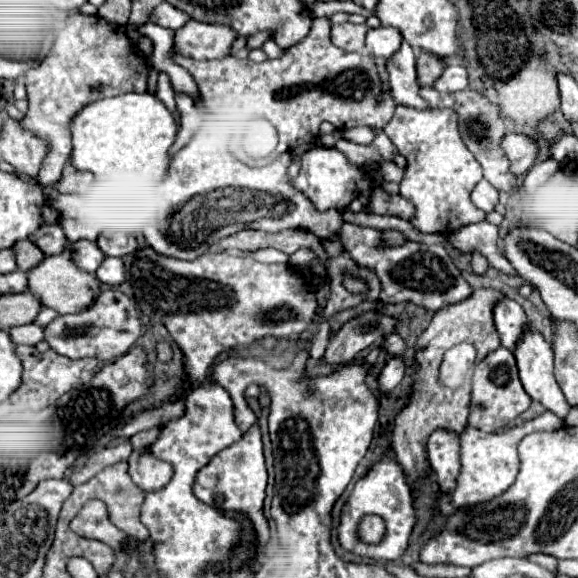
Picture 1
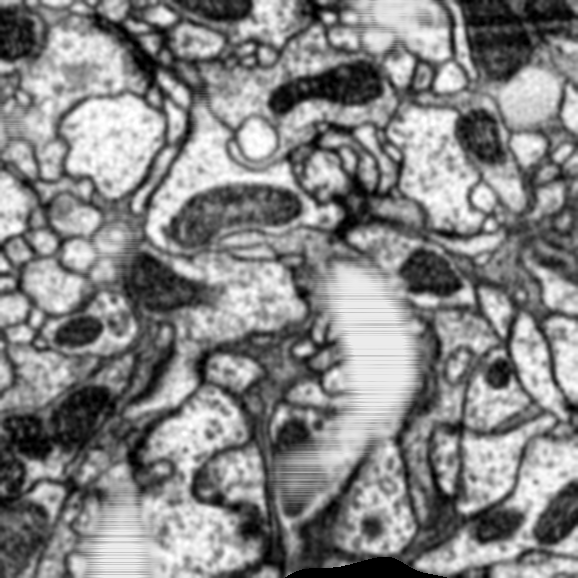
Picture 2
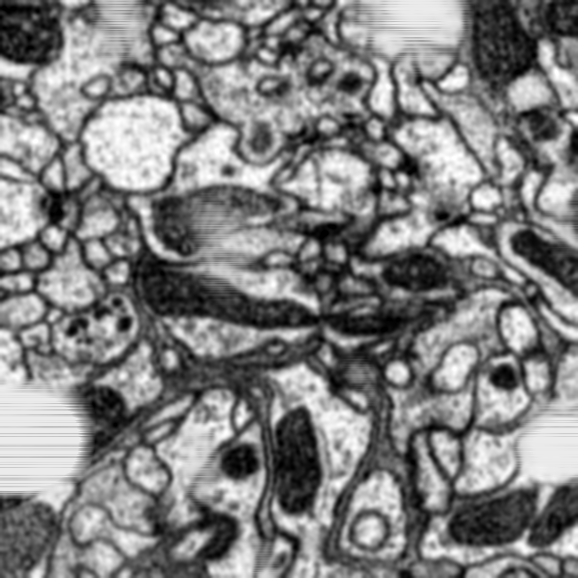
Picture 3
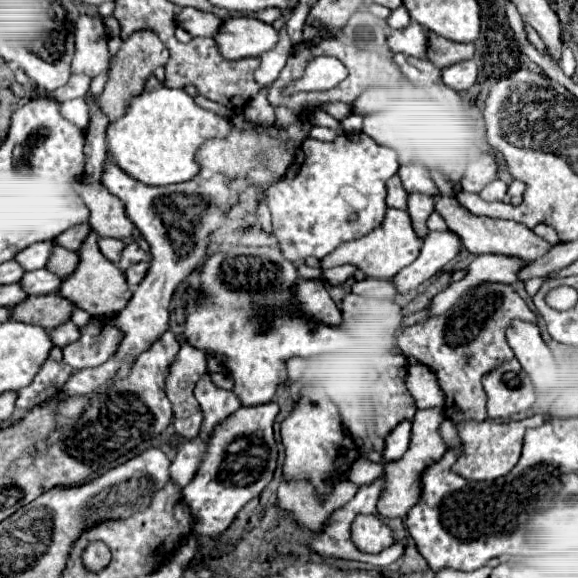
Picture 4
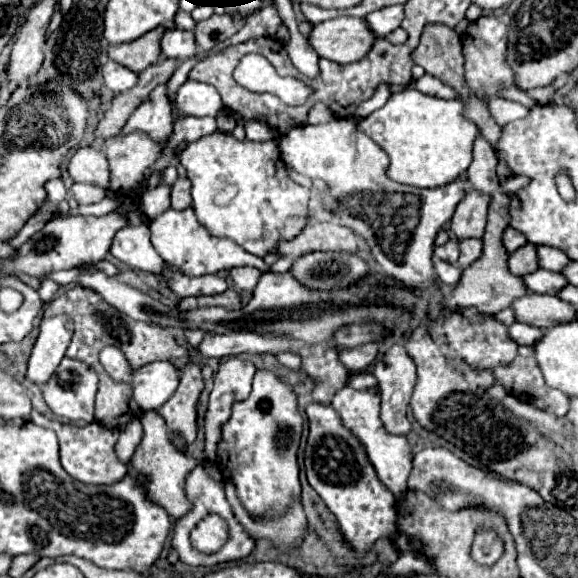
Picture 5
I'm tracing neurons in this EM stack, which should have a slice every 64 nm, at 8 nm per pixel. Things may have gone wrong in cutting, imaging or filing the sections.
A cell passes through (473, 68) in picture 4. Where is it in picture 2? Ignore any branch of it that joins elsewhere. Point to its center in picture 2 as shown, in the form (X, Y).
(449, 78)

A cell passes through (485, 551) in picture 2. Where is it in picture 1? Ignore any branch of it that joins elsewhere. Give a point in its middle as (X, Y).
(575, 497)

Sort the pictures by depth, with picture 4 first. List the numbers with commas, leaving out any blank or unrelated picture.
4, 5, 3, 1, 2

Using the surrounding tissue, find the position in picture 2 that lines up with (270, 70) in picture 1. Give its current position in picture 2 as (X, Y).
(270, 70)

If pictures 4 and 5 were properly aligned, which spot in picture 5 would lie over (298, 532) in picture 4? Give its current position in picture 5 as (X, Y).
(279, 532)

